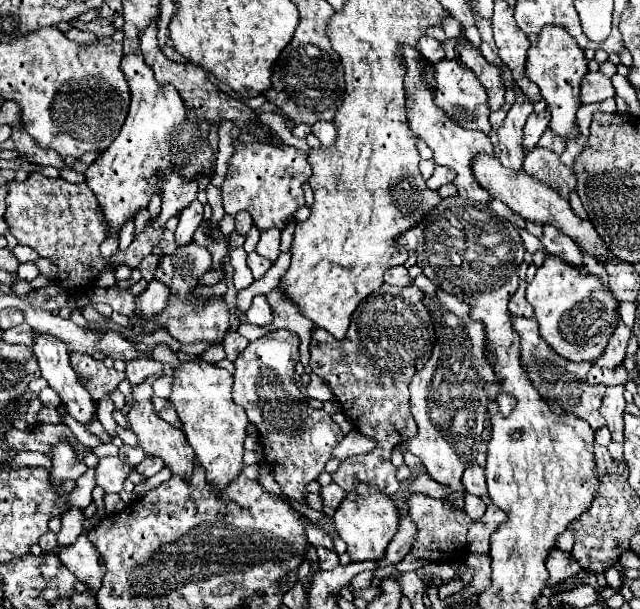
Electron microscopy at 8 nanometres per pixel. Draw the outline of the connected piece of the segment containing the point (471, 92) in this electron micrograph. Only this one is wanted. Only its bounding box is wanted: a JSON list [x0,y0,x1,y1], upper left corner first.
[435,59,491,133]

